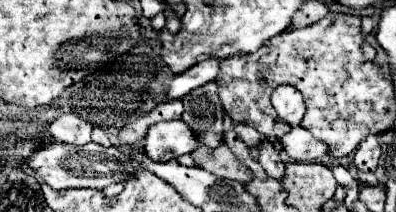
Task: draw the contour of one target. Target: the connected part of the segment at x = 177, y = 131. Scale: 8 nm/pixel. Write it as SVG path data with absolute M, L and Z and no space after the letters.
M183 120L151 124L143 140L143 150L155 162L167 162L183 154L191 154L197 146L199 140Z

